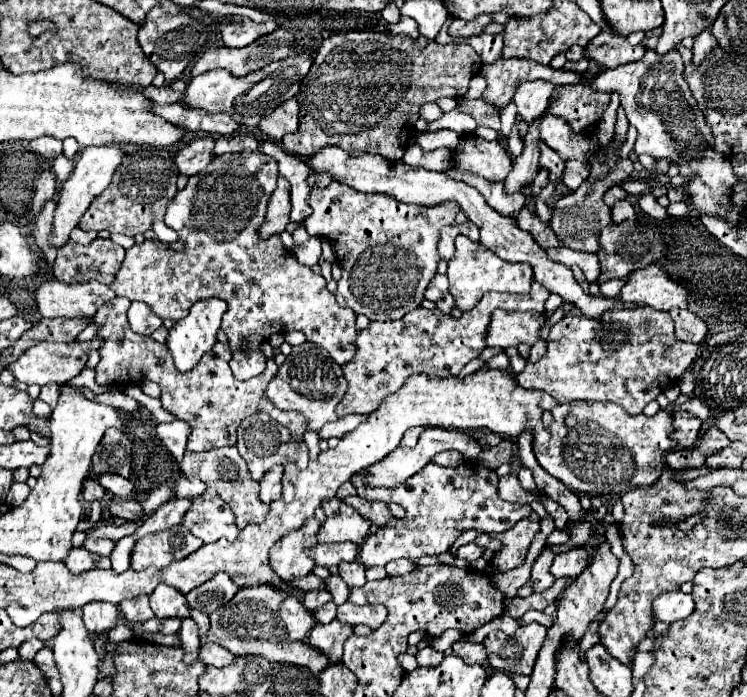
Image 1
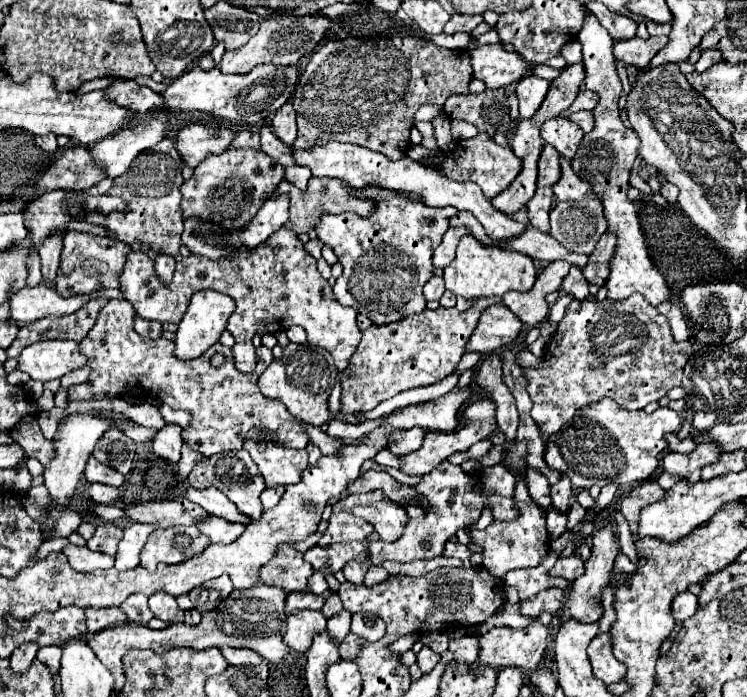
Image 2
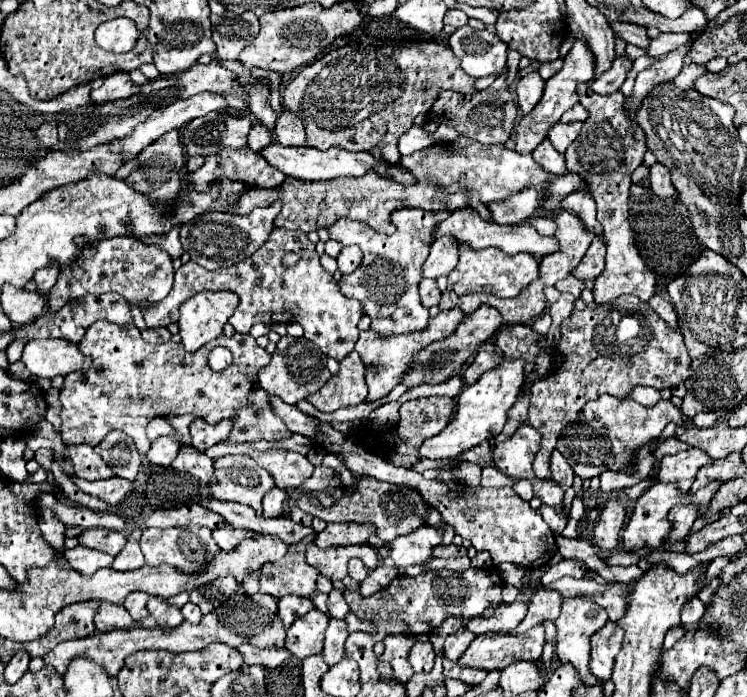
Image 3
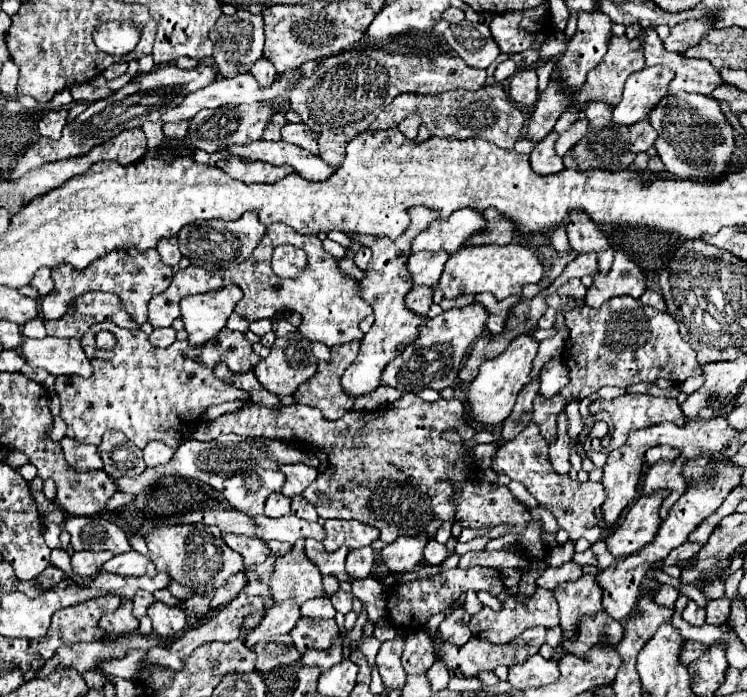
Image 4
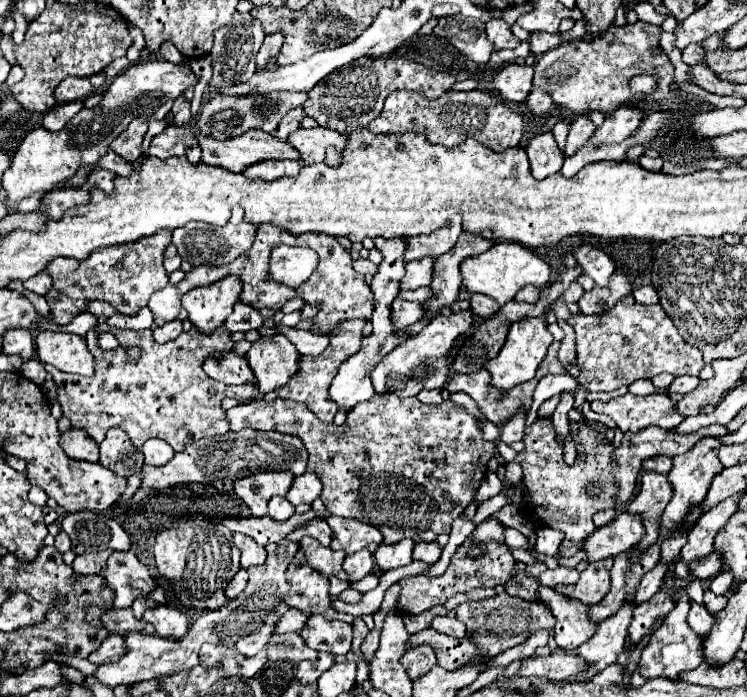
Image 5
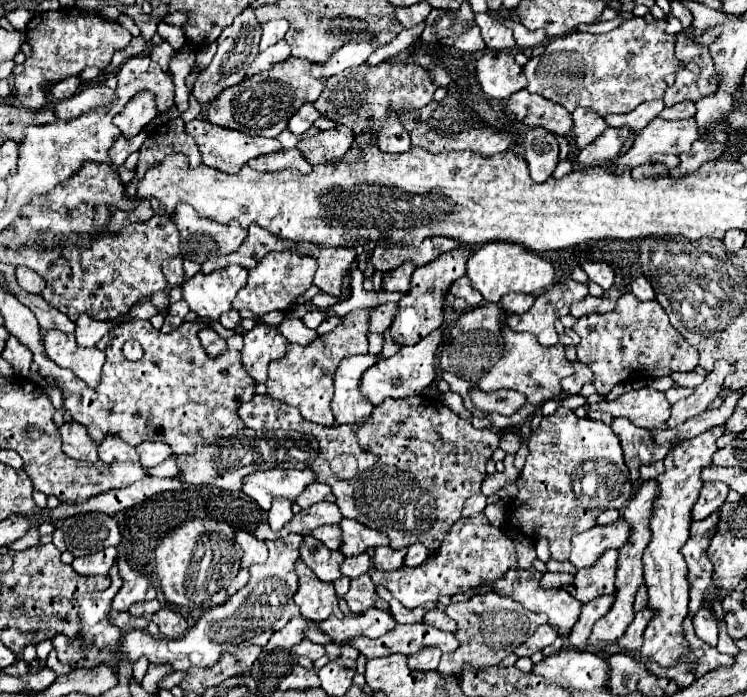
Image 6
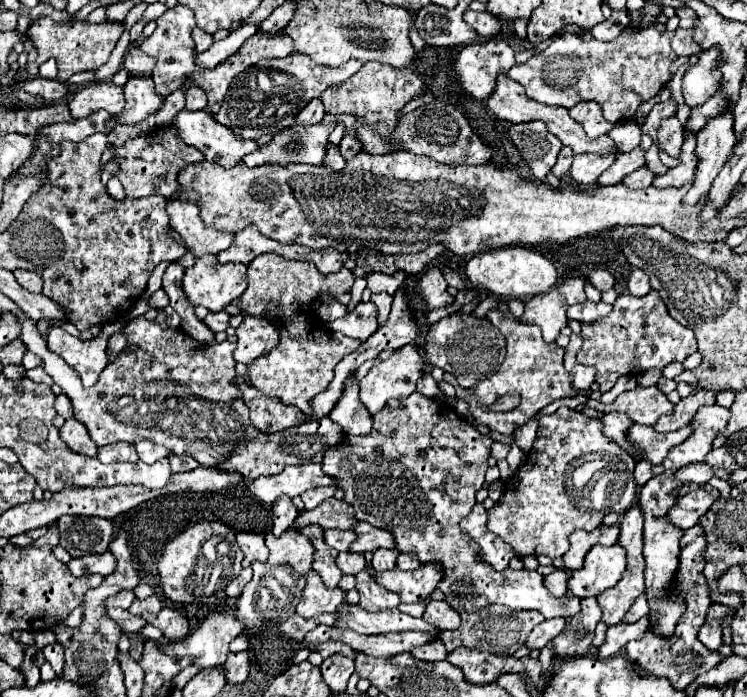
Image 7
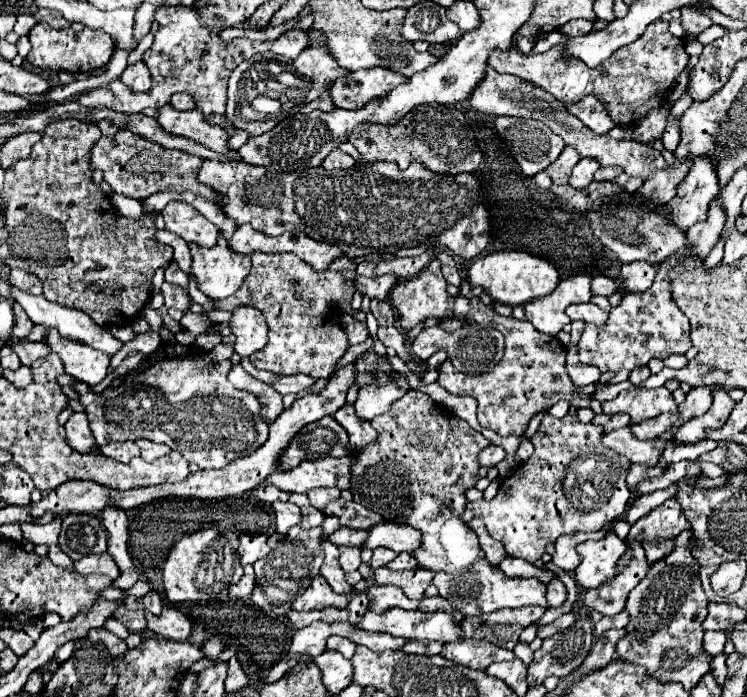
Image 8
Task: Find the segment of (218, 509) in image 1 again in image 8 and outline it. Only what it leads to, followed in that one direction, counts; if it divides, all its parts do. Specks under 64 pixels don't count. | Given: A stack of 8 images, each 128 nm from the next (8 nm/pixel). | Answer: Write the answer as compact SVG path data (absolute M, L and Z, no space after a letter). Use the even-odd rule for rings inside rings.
M240 534L238 554L240 554L240 562L244 566L254 564L260 558L266 558L268 552L270 552L270 546L266 544L264 534Z

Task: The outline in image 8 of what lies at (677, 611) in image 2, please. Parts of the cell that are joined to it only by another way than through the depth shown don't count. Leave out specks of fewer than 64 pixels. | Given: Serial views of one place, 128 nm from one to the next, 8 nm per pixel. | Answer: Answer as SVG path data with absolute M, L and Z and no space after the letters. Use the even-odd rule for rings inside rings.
M716 630L704 632L704 650L708 654L712 654L712 656L720 654L724 650L724 644L726 644L726 632L720 632L720 630L718 632Z

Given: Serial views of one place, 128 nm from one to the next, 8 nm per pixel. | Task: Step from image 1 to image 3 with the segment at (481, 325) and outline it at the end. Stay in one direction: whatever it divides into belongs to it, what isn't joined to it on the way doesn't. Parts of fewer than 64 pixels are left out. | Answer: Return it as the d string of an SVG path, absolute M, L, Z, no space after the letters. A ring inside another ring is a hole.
M456 306L448 312L440 312L440 316L434 316L428 320L428 326L420 332L408 332L408 334L398 334L398 336L380 336L376 334L374 330L366 330L366 332L360 332L360 338L354 346L354 350L360 354L362 362L364 362L364 368L366 368L366 384L368 384L368 398L366 402L374 402L374 400L380 400L384 396L388 396L392 392L394 386L400 384L402 376L412 368L412 360L414 356L426 348L428 344L436 342L436 340L444 340L448 338L450 334L456 332L458 324L462 322L464 318L464 312Z

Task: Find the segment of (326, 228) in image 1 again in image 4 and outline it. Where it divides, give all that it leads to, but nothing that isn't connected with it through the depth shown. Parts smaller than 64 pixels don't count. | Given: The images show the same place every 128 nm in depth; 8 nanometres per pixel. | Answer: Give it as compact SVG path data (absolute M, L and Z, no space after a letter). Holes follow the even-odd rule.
M414 206L410 210L408 230L396 240L390 240L390 238L384 238L384 236L346 234L352 242L360 242L362 246L368 246L372 250L372 258L370 258L370 264L366 268L366 276L358 282L358 286L360 286L360 296L372 306L374 318L376 318L370 332L364 334L364 338L362 338L356 362L342 376L342 386L348 394L362 396L362 394L368 394L374 388L378 388L380 386L380 376L382 376L386 364L392 358L396 358L398 348L402 344L410 344L418 336L418 328L422 324L426 324L426 320L428 320L428 318L408 310L404 306L404 298L412 290L412 274L406 268L408 258L412 254L410 244L422 230L426 230L434 222L434 218L436 218L434 210L428 210L424 206Z

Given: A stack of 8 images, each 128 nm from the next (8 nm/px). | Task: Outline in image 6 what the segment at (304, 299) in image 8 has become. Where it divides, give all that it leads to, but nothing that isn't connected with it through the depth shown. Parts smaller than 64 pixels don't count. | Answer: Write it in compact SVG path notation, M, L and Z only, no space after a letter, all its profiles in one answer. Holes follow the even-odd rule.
M292 250L270 252L258 262L254 270L248 272L248 284L236 294L232 306L234 310L250 310L256 315L257 310L290 310L294 306L294 300L312 286L314 272L316 260L306 254ZM354 310L346 314L332 332L320 336L316 342L308 346L290 344L288 354L282 358L282 362L272 362L272 366L268 368L268 382L266 382L268 394L276 400L284 400L286 404L296 406L306 420L312 420L320 426L332 426L334 416L330 410L330 398L334 390L332 378L336 366L346 356L368 352L368 340L366 340L368 320L370 320L368 310Z

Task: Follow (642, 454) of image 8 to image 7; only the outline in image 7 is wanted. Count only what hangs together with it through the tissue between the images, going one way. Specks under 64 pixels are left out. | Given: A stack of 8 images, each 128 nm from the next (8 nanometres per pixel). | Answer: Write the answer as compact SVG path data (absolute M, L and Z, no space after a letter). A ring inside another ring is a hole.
M634 424L630 428L630 442L644 452L644 458L652 464L662 464L672 446L682 444L692 434L692 426L684 426L674 432L656 432L652 426Z

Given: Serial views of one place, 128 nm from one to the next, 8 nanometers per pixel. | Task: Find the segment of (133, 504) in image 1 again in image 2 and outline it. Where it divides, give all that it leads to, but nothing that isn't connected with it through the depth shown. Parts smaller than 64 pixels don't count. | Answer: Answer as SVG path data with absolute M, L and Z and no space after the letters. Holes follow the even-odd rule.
M186 498L182 500L172 500L172 502L146 502L146 504L136 504L124 508L126 516L132 522L144 522L152 524L156 528L164 526L190 526L200 522L204 518L204 510L200 510L196 504L188 502Z

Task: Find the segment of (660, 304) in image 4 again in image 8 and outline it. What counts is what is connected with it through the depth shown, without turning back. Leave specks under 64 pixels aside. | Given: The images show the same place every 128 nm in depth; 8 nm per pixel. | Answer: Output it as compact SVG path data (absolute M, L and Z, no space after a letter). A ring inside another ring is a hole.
M632 262L622 266L622 276L624 276L628 292L644 292L654 282L656 268L648 266L646 262Z

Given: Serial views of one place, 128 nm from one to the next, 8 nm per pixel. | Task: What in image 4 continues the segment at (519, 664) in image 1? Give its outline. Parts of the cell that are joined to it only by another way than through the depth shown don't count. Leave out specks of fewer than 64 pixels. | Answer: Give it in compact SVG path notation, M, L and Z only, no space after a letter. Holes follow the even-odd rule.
M536 626L536 628L528 628L524 630L524 634L520 634L518 638L514 638L508 644L490 644L482 638L472 636L464 646L448 646L448 642L442 642L442 648L438 650L438 658L444 660L444 664L448 668L458 668L464 676L478 676L478 672L482 670L494 670L496 666L514 666L514 664L524 664L532 654L536 654L540 650L540 646L544 644L544 634L546 628L544 626Z

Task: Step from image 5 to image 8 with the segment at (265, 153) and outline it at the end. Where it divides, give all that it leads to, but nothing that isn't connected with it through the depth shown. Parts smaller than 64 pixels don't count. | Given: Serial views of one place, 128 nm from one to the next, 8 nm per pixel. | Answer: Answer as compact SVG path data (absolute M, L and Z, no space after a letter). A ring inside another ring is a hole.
M170 104L162 106L160 114L158 114L158 122L170 134L190 138L190 140L210 148L216 154L228 154L232 150L228 146L230 134L222 126L214 126L214 124L206 122L202 112L196 108L188 110L188 112L180 112L180 110L172 108Z

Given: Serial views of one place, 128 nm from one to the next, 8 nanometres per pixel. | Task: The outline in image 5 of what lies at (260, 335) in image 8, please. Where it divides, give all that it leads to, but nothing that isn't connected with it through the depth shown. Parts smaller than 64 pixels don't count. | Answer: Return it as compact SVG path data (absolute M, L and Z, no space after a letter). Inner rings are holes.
M276 334L276 336L272 336L272 338L260 338L260 340L256 340L254 344L252 344L252 348L250 348L250 352L246 354L246 360L248 360L248 364L252 366L252 370L254 370L254 374L256 374L256 378L258 378L258 388L260 388L260 392L258 392L258 396L251 398L248 401L239 402L235 399L225 398L222 401L222 408L227 411L230 408L239 405L241 403L248 403L253 400L261 400L264 398L264 394L268 394L268 392L272 392L272 390L278 390L278 388L282 388L294 374L298 374L300 372L300 352L294 348L294 344L286 338L286 336L282 336L282 334Z

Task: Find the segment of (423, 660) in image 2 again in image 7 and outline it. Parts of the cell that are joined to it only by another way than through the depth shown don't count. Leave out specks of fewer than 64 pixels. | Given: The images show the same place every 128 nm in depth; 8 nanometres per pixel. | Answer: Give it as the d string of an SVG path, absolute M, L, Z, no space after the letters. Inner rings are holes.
M440 640L436 642L428 642L428 646L420 646L416 650L412 650L412 656L418 658L418 660L424 660L424 662L440 662L446 658L446 650L444 650L444 644Z

